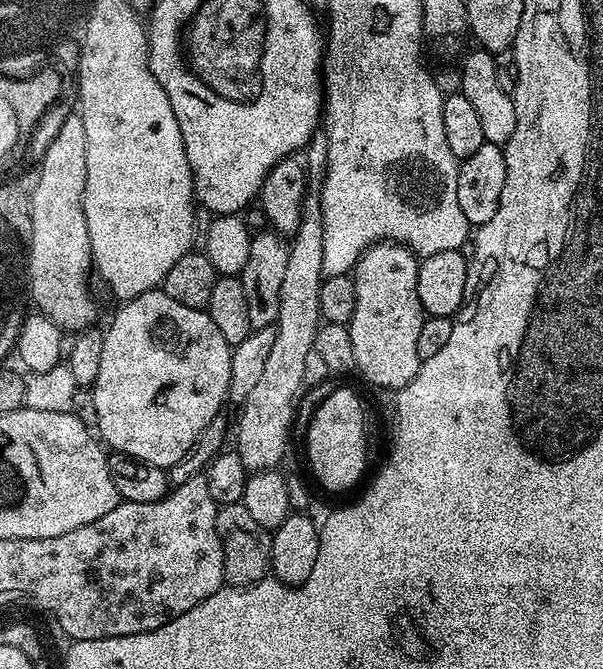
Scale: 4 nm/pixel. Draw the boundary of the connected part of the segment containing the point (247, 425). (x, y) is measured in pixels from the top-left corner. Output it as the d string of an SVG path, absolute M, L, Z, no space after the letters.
M316 194L304 197L302 222L294 239L288 244L286 271L282 277L282 298L275 322L274 347L262 366L262 375L254 390L239 405L240 421L234 424L234 451L242 458L242 466L250 470L272 470L288 448L288 431L292 428L292 415L296 412L296 399L304 388L303 359L312 350L312 339L320 329L318 294L322 270L322 210Z

